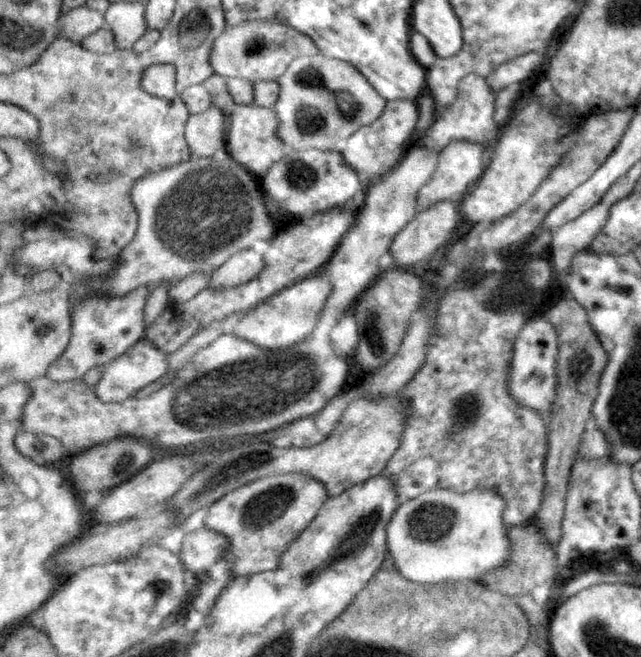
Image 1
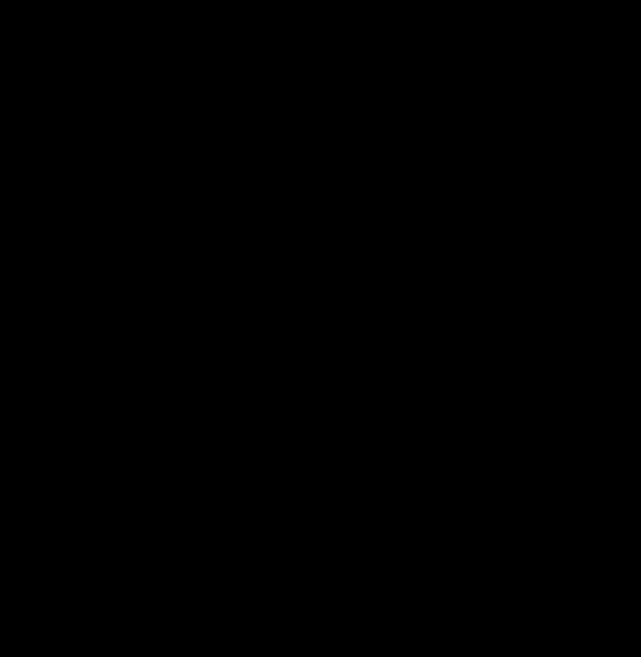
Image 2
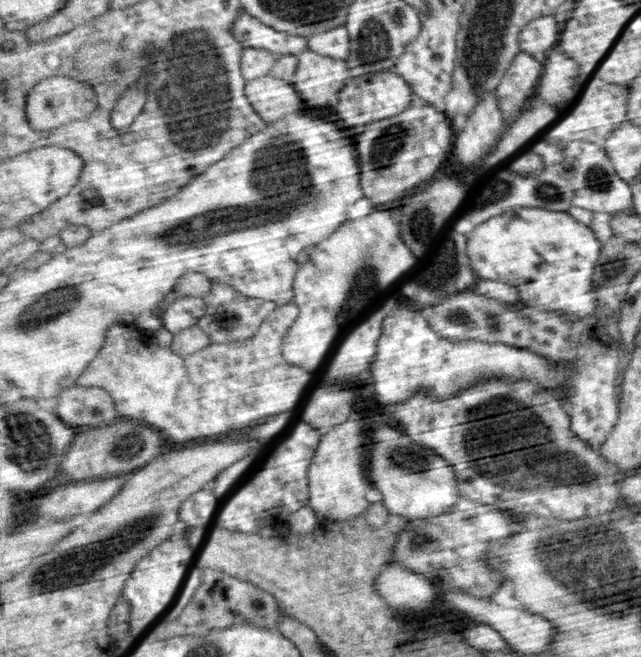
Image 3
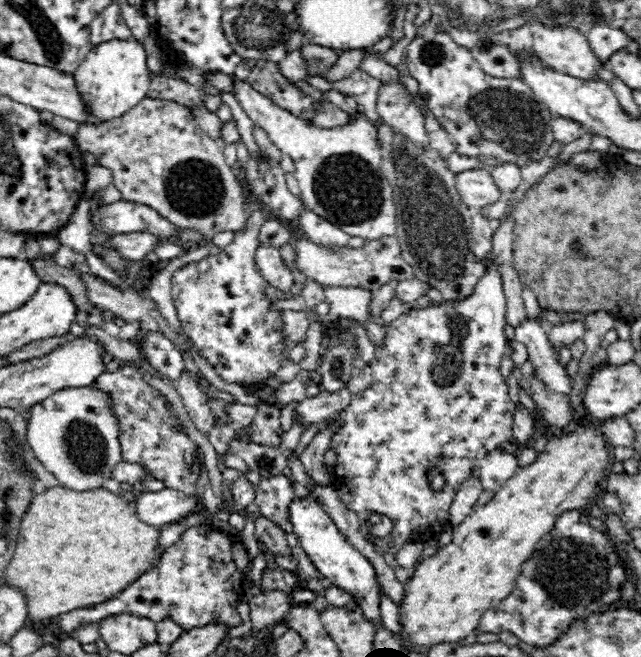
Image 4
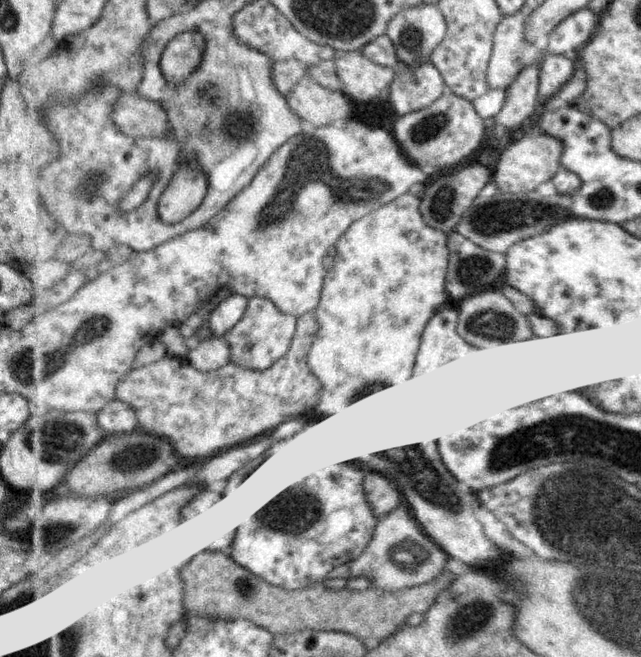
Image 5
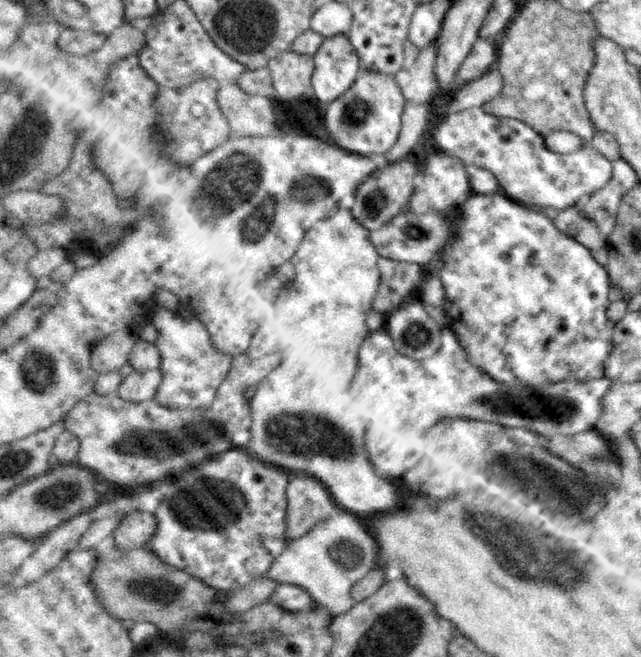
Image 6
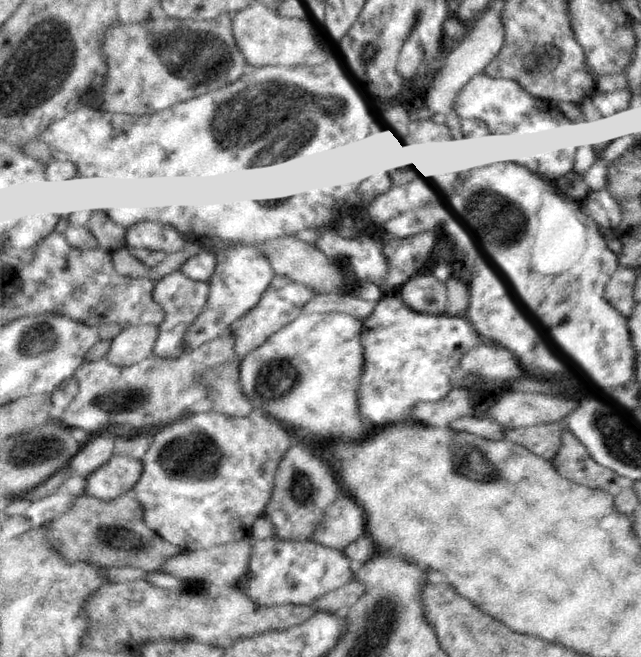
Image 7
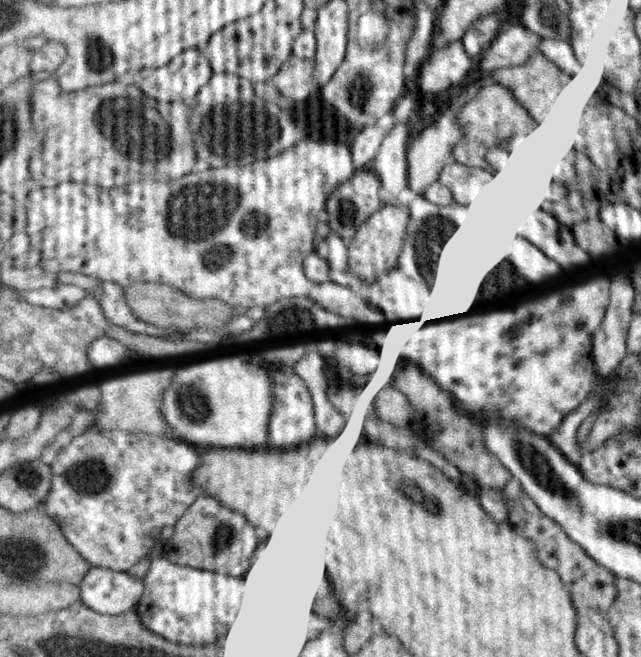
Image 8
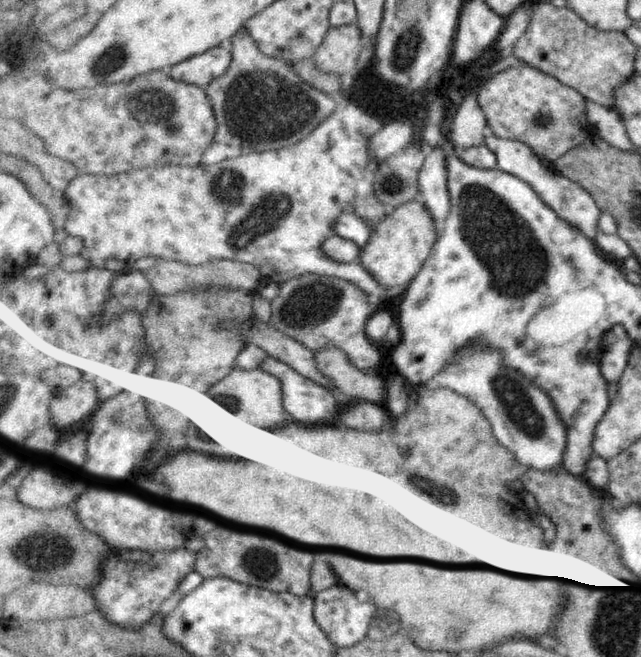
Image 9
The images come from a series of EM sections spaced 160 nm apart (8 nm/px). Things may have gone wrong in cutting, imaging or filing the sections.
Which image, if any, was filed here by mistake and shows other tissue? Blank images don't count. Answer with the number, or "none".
4

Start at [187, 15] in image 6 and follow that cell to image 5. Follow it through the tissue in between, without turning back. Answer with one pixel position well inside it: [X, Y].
[262, 26]

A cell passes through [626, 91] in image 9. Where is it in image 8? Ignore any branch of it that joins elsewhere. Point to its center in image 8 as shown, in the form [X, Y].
[626, 221]

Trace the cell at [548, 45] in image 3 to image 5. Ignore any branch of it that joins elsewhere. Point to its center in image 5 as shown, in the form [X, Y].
[576, 31]

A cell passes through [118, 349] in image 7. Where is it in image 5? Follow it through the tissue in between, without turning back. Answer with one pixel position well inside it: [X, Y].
[214, 354]

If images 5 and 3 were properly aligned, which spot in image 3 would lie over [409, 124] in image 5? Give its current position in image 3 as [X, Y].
[374, 115]

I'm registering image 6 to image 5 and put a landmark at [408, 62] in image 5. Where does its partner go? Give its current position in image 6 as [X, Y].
[330, 66]

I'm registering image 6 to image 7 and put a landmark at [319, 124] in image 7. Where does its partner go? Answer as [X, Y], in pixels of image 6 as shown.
[290, 194]

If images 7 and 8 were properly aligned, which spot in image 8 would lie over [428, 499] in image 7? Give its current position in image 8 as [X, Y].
[396, 560]

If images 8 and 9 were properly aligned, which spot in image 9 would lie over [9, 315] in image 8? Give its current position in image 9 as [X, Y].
[53, 306]

